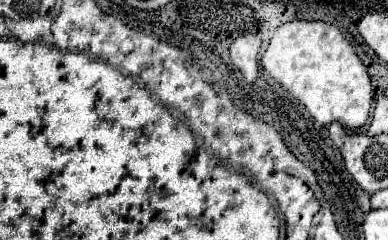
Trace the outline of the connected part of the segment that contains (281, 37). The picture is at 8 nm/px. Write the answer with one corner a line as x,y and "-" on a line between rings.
288,21
282,23
262,55
262,65
272,79
288,89
320,125
340,121
348,129
358,129
366,123
372,103
370,75
356,55
356,49
342,31
326,21

